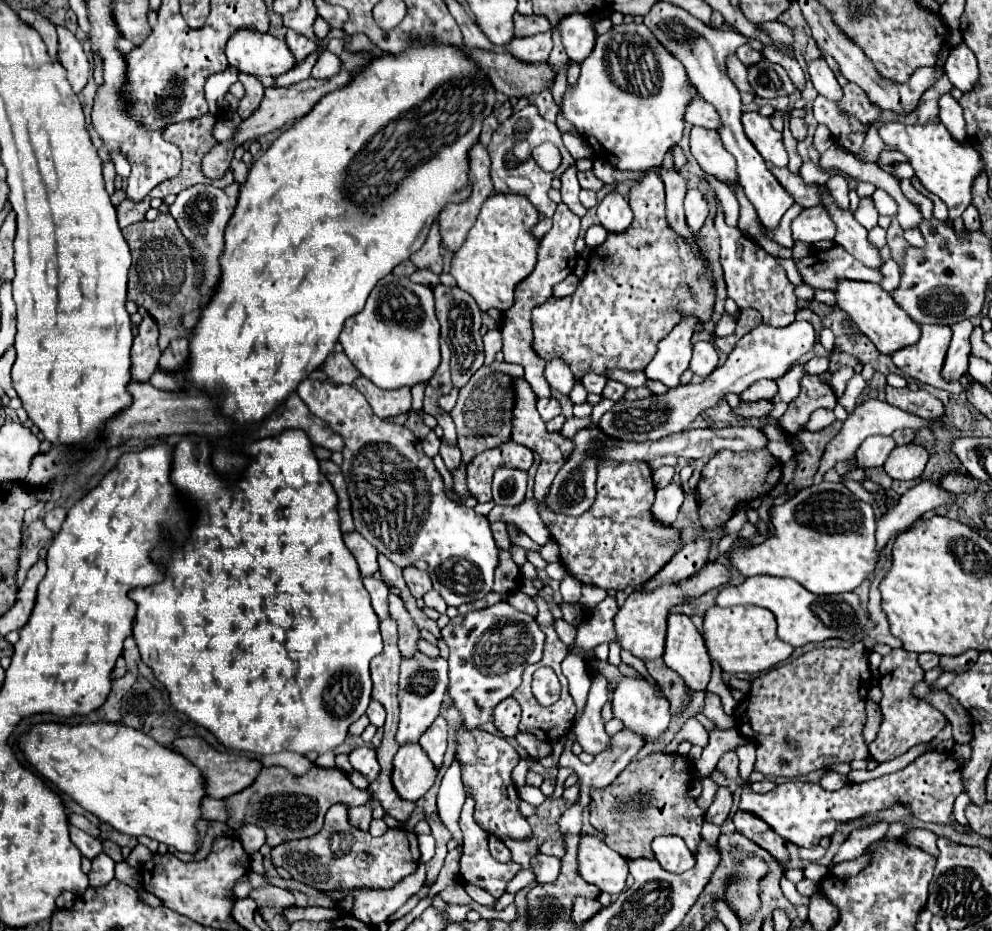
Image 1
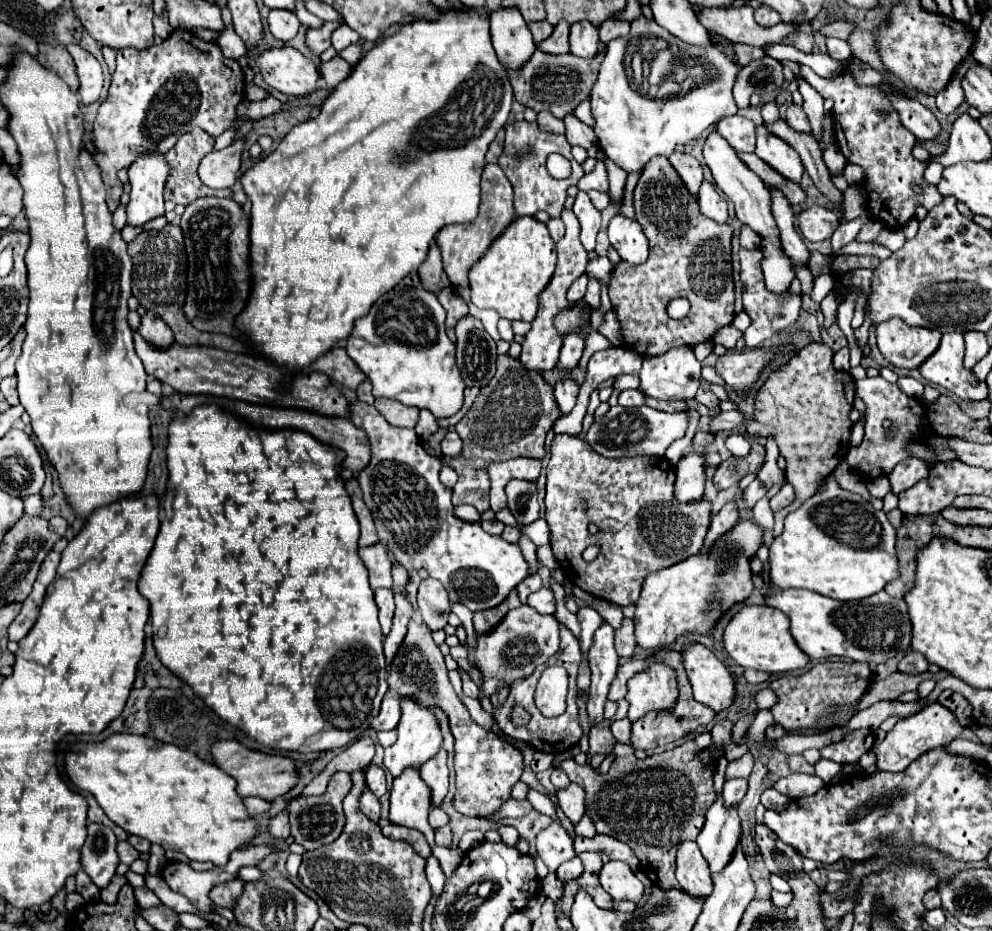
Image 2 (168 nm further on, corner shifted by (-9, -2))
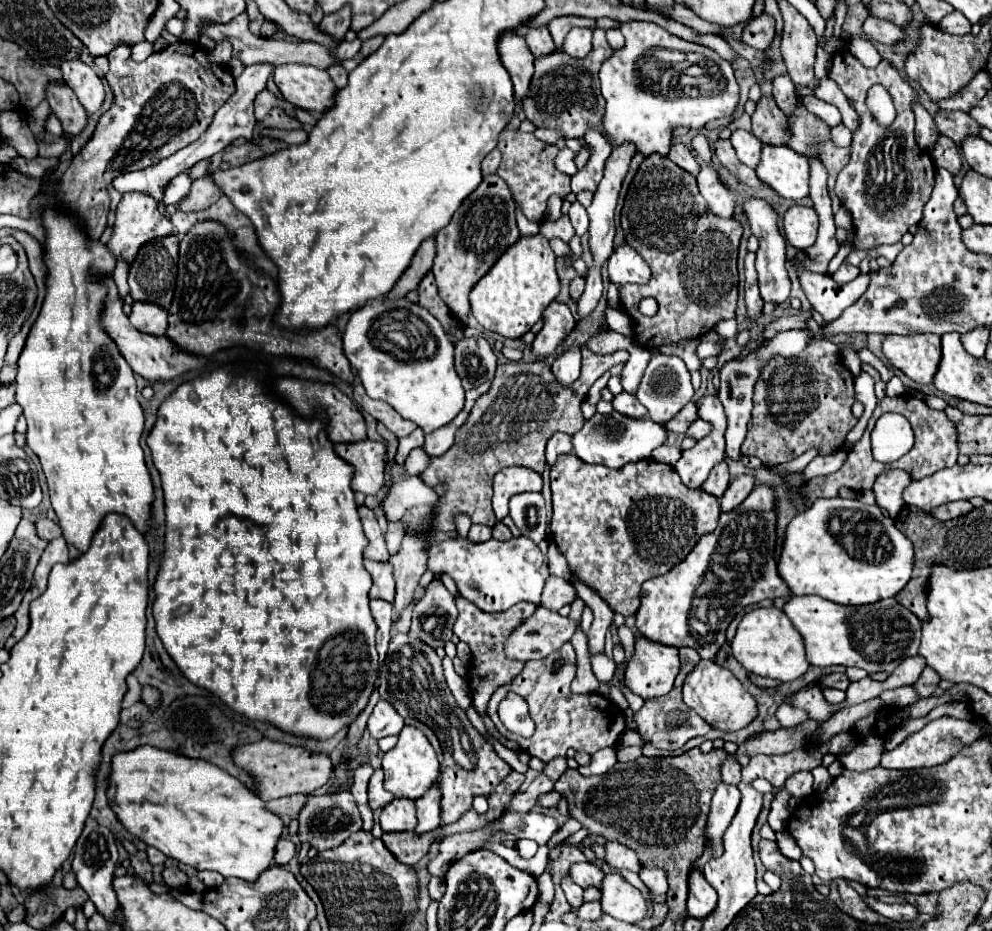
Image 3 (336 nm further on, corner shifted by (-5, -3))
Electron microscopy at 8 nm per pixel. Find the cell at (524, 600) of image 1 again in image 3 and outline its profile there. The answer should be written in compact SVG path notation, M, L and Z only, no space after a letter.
M549 577L543 589L543 607L551 611L559 611L565 605L571 605L577 599L575 585L561 577Z

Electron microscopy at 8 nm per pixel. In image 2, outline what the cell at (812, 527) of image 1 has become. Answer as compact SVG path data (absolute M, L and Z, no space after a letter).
M831 474L821 492L813 494L799 510L787 514L785 530L771 544L769 580L779 588L807 588L835 600L861 600L899 576L895 554L895 528L883 510L875 510L863 496L843 490Z

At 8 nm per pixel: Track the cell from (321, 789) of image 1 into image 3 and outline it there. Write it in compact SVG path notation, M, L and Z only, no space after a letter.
M349 791L345 793L327 793L327 795L313 795L309 803L299 813L299 837L301 841L309 841L315 849L327 851L341 845L353 833L357 833L363 825L359 815L357 803Z

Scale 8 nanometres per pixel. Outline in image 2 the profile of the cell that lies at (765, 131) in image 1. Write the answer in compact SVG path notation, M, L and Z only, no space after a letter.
M765 124L757 126L755 154L761 160L765 160L769 166L773 166L785 178L789 178L793 182L801 180L801 174L805 168L803 168L797 152L793 152L793 148L789 148L789 144L785 144L785 140L781 140L779 136L773 136Z

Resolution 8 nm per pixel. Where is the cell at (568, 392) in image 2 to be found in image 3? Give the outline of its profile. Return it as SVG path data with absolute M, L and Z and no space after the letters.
M569 347L565 349L555 363L551 365L557 381L561 385L571 385L579 379L579 371L581 371L581 347Z

